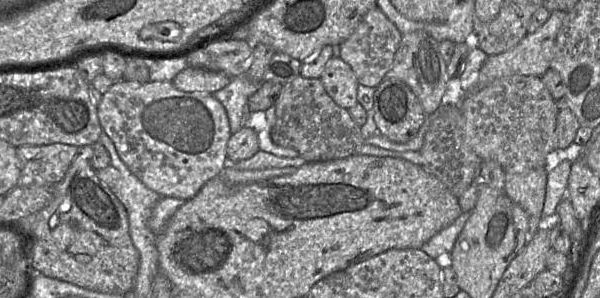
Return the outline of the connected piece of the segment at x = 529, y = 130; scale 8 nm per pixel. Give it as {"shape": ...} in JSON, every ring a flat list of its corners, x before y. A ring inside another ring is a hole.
{"shape":[[512,75,482,89,472,89,462,100,466,142,482,160,498,162,505,173,544,167,547,154,556,149,555,102,538,76]]}

